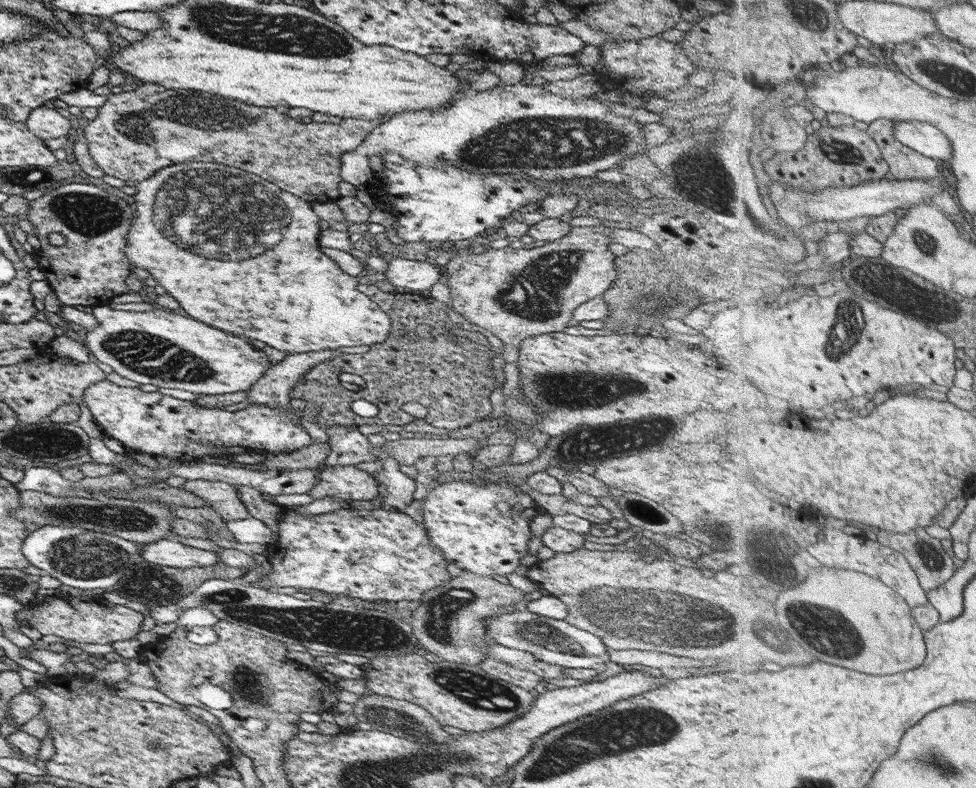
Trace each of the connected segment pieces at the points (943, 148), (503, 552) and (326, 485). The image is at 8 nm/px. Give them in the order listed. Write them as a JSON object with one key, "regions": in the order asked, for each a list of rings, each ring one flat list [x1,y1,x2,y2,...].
{"regions":[[[921,120,896,121,896,137,908,147,939,162,954,158,954,144,940,129]],[[467,476,463,481,446,481,433,487,422,502,422,516,431,546,437,547,442,552,444,561,455,564,461,571,472,572,484,577,495,574,505,576,512,573,519,565,519,559,527,554,527,545,531,537,529,522,538,514,543,514,543,509,532,499,527,500,524,490,512,492,506,487,505,480,491,482,479,477,476,485,467,483]],[[355,465,332,466,318,470,318,481,306,495,312,500,339,497,347,502,371,500,378,494,378,481,371,474,357,469]]]}

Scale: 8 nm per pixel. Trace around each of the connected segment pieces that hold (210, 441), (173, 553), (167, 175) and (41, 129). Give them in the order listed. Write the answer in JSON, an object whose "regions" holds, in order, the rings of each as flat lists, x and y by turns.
{"regions":[[[103,380,91,384,82,396,93,422,109,438,119,440,127,451,163,456,173,461,193,462,204,456,278,453,293,451,312,443,290,406,274,409,264,404,249,404,238,411,203,408,191,401,177,400,159,392,141,392,138,387,116,386]],[[171,538,143,544,140,556,148,563,173,568,209,567,220,562,217,553,181,544]],[[186,162,167,165,161,167,149,178,139,181,134,187,135,194,132,197,136,216,127,230,127,237,125,237,125,258,131,268,147,271,149,276,157,282,157,289,171,295,178,302,181,310,191,319,231,335,237,334,247,339,259,340,275,350,285,350,290,353,333,350,341,348,341,346,353,346,353,344,355,346,363,346,363,344,369,346,369,344,377,344,379,340,387,338,387,332,389,332,387,314,383,314,374,302,357,291,356,286,359,284,359,278,343,273,333,260,320,252,318,246,320,230,317,225,319,218,313,212,308,201,304,201,290,192,285,192,260,176,214,162]],[[44,106,34,108,29,111,24,123,27,130,40,139,59,138,70,132,70,122,59,115,56,108,49,109]]]}

